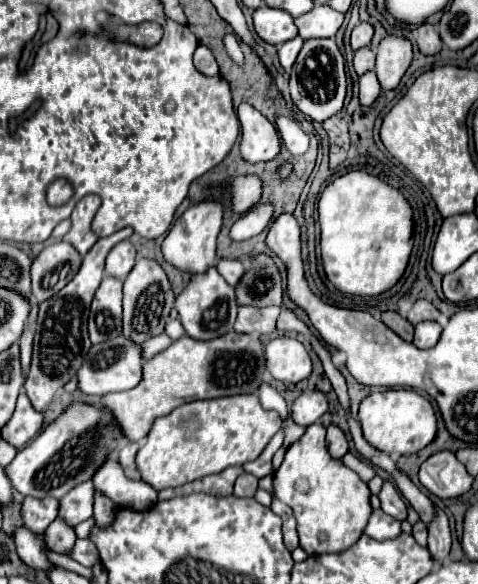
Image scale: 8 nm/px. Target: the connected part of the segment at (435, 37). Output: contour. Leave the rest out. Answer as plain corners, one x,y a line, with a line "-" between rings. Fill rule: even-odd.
422,23
416,29
416,43
424,55
436,55
442,49
440,35
432,23

